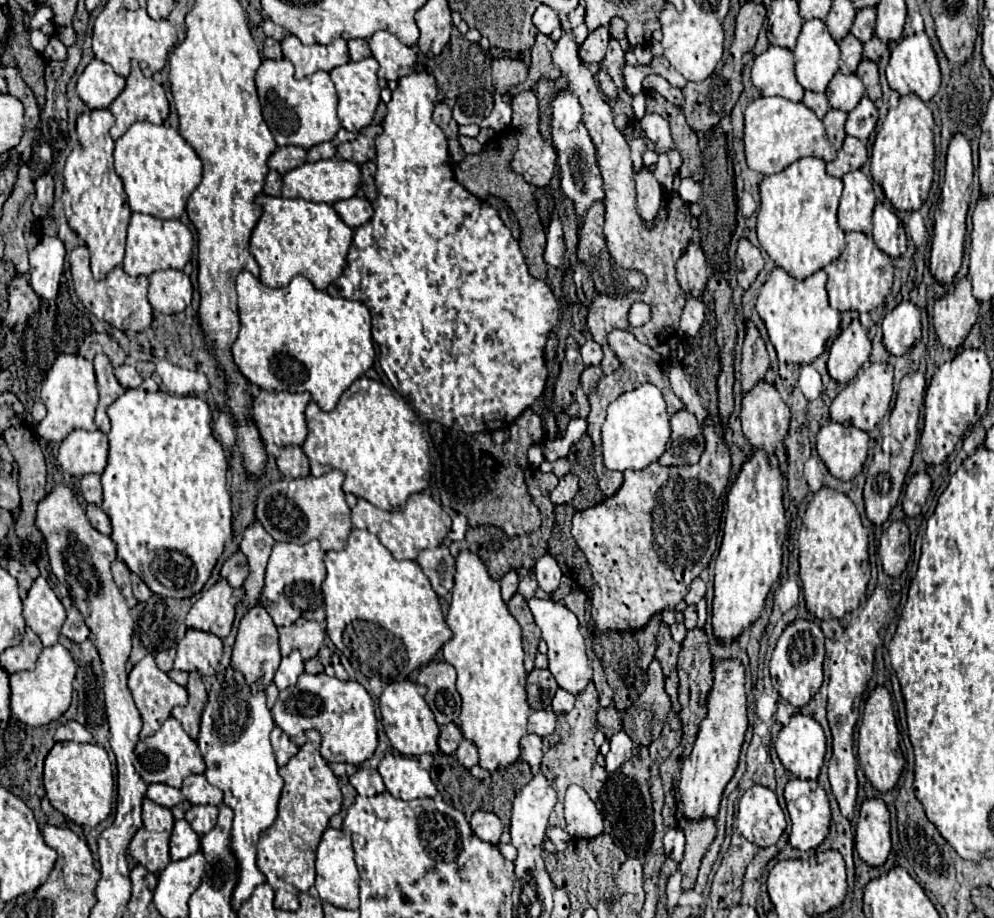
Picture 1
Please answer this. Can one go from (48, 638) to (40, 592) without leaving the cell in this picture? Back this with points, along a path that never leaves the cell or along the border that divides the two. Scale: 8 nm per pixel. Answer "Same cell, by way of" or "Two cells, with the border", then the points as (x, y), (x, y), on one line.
Same cell, by way of (39, 615)

